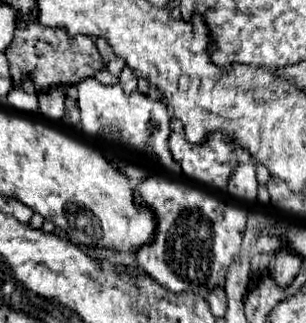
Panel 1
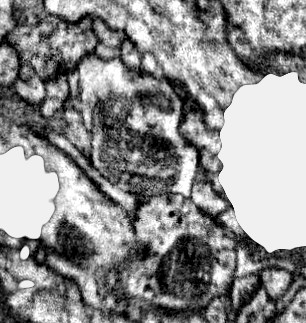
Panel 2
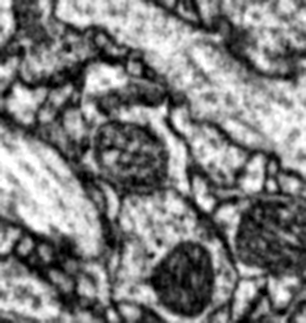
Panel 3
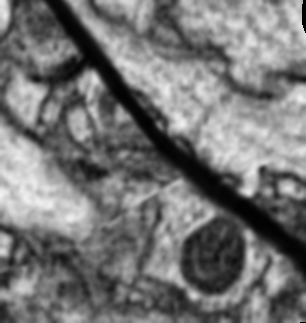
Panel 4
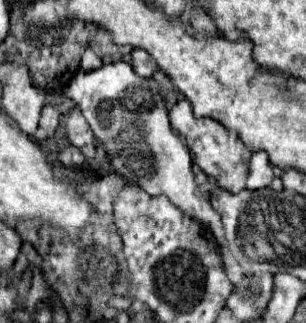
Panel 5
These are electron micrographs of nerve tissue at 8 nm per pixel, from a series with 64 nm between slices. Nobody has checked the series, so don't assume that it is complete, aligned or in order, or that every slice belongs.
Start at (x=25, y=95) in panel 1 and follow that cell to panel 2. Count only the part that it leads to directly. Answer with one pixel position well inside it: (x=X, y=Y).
(x=32, y=92)

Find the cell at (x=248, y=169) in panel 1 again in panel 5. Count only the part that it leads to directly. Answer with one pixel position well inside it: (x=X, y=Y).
(x=261, y=176)

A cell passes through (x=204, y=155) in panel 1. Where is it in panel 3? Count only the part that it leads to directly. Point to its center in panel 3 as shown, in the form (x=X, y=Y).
(x=215, y=155)

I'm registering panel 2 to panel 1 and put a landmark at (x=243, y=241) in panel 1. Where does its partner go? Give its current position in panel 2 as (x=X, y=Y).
(x=235, y=256)

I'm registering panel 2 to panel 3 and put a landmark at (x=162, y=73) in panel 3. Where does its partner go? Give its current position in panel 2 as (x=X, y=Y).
(x=167, y=70)

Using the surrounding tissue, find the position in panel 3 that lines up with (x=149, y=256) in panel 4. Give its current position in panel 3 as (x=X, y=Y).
(x=122, y=281)

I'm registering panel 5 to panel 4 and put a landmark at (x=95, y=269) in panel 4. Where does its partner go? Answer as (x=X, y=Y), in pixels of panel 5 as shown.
(x=71, y=285)

